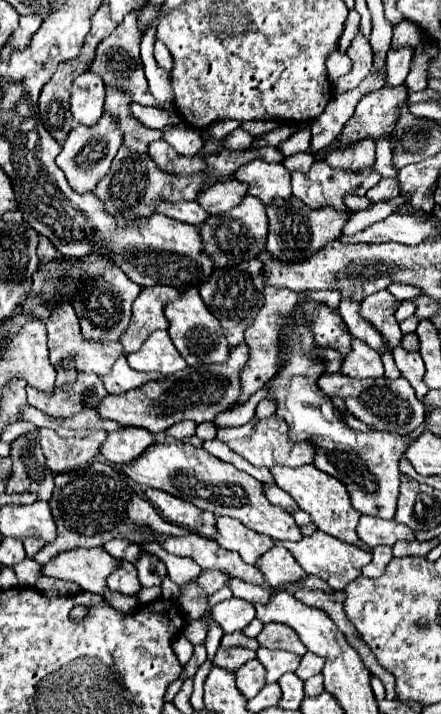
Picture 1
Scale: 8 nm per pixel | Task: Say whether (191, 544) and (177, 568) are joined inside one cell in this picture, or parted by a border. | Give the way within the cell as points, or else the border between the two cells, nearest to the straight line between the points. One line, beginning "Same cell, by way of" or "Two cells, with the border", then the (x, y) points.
Two cells, with the border (158, 541), (168, 553), (181, 558), (190, 558), (203, 570)

